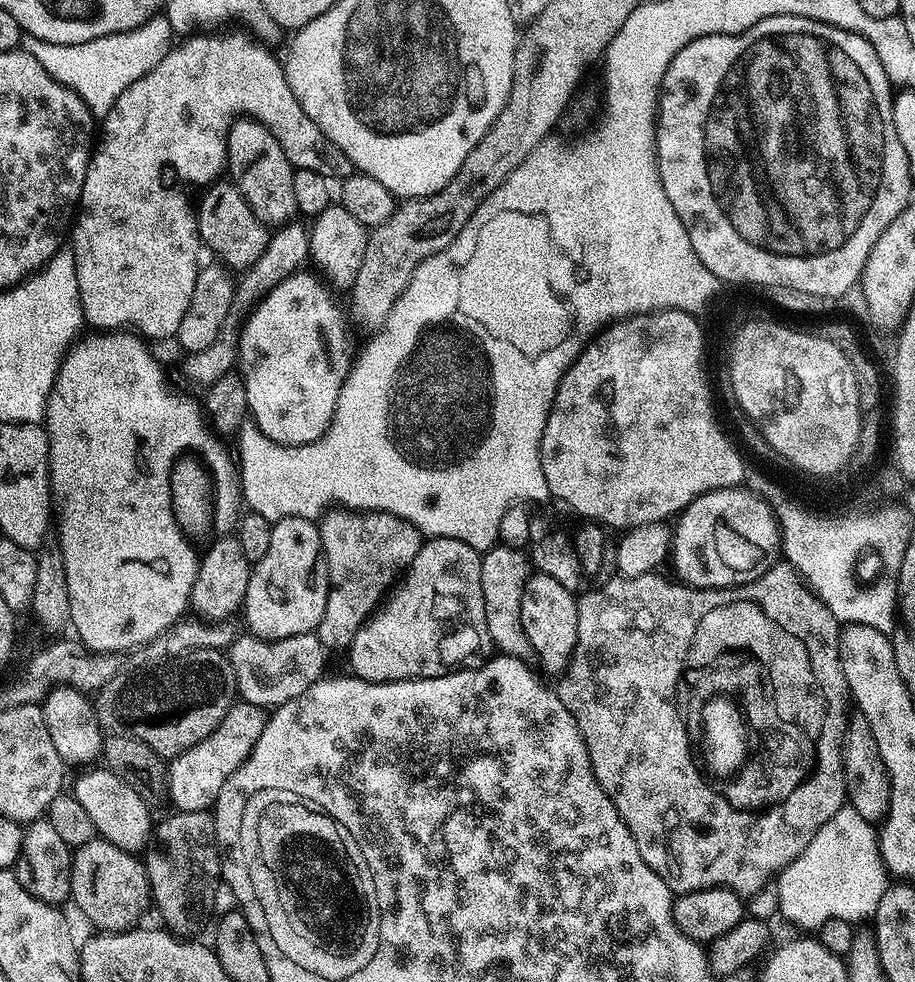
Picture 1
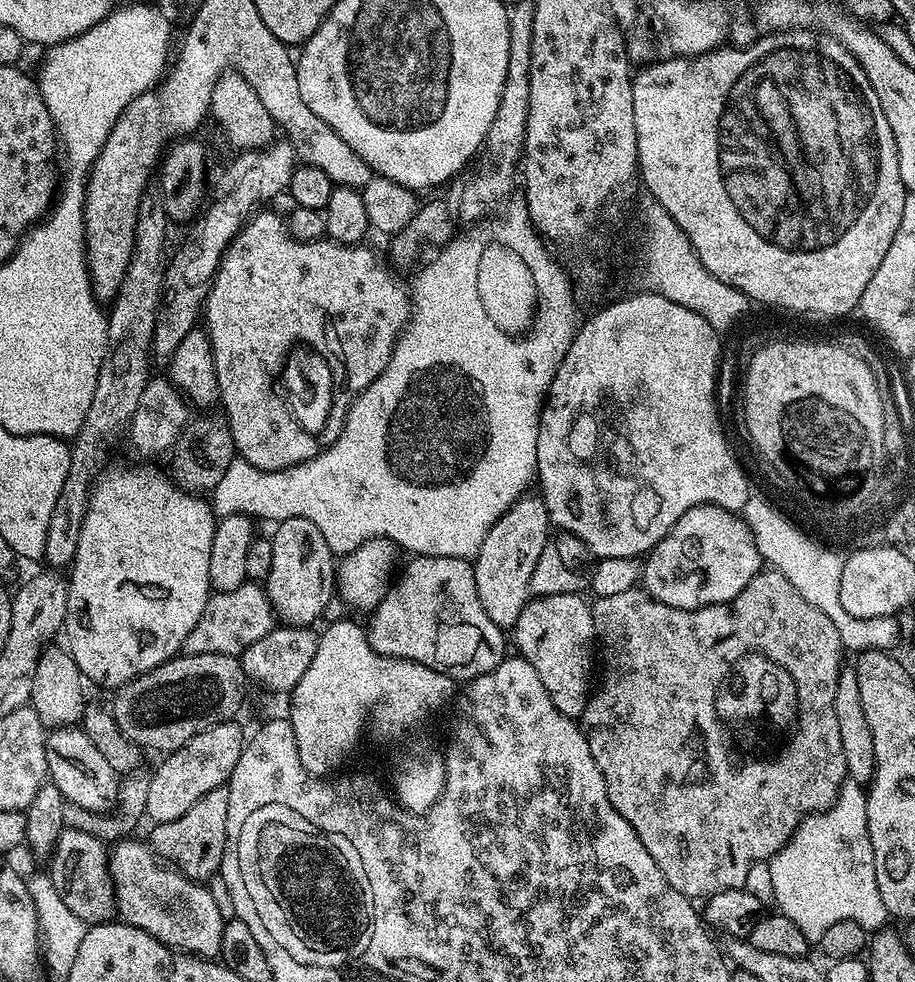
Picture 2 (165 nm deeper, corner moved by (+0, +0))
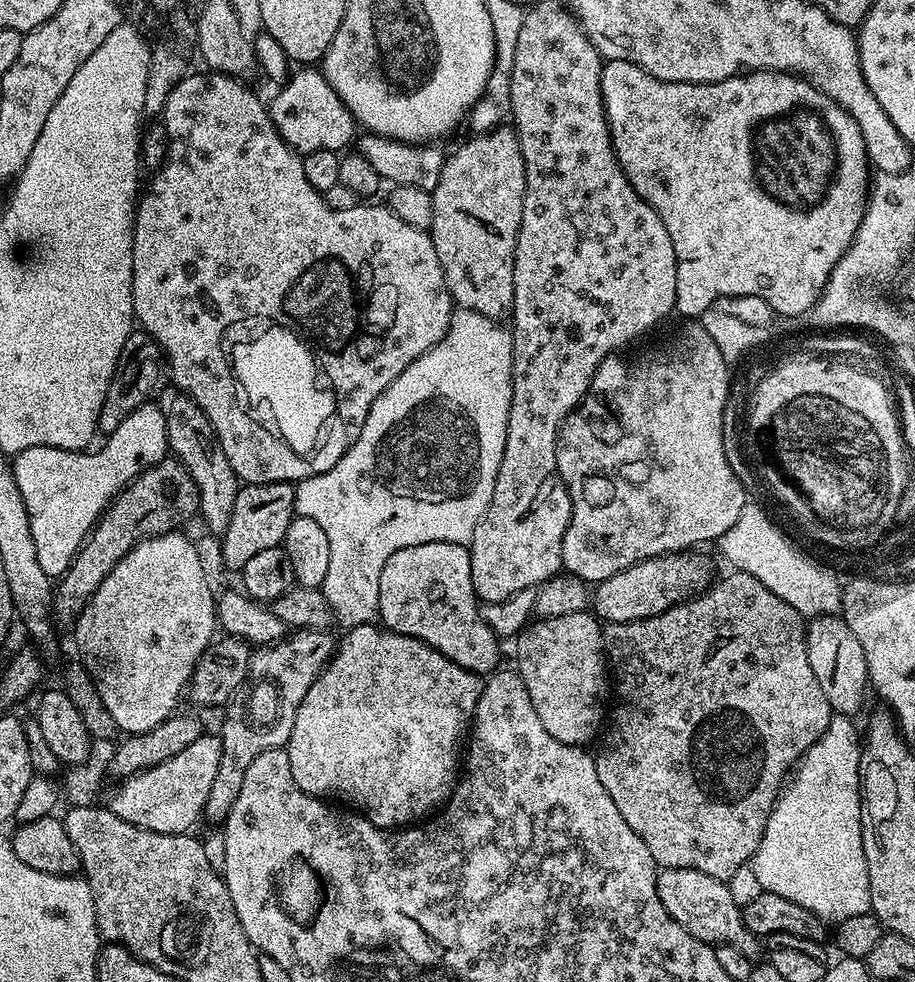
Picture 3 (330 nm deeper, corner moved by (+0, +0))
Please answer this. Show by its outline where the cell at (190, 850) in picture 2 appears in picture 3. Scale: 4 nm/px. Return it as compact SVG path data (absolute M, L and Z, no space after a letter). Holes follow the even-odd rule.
M296 630L277 644L257 647L249 655L246 678L223 709L224 725L218 729L222 762L218 762L218 778L214 778L214 786L210 786L210 798L206 798L205 821L223 825L234 806L234 798L238 798L238 790L242 790L242 778L246 778L250 762L254 762L258 754L266 754L266 750L287 745L302 698L306 698L310 686L314 685L336 652L338 640L332 634L328 630Z

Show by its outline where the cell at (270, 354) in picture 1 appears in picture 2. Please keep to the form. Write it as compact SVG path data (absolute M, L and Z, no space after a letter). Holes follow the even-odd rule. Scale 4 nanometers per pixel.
M257 211L252 219L245 224L244 230L236 235L234 242L228 247L228 253L224 255L224 261L220 263L220 273L212 283L212 289L208 295L208 299L204 302L202 320L206 325L206 331L212 343L214 366L216 367L216 381L220 387L219 396L226 396L226 398L218 398L225 412L223 415L226 417L229 430L232 431L237 453L243 459L249 460L255 468L262 468L267 472L273 472L282 468L282 436L286 436L284 432L290 434L290 414L288 414L288 410L284 406L292 406L292 402L290 402L290 398L288 400L284 398L282 402L278 398L272 398L272 394L268 390L268 378L262 378L262 376L270 376L276 370L276 366L280 362L278 358L282 356L280 352L286 348L286 340L290 340L290 338L306 338L308 342L316 344L316 352L324 358L324 366L326 366L328 376L330 376L330 382L332 382L334 410L332 410L330 424L328 424L326 432L322 434L322 444L325 444L325 446L322 446L322 452L325 452L342 434L344 423L348 417L348 411L353 402L356 401L357 396L370 386L370 382L374 382L374 378L378 378L378 374L382 374L382 370L386 370L386 366L390 362L392 345L396 337L404 331L404 326L410 319L410 288L409 285L406 286L402 281L396 280L395 274L391 272L393 269L387 263L384 265L380 261L380 256L374 249L364 247L360 244L337 244L335 240L329 240L327 238L296 240L292 237L292 232L288 228L288 221L283 215L279 216L276 212Z

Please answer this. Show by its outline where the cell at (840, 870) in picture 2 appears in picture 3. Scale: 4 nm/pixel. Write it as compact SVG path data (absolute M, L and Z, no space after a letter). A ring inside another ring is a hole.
M833 715L830 726L804 751L790 779L776 798L762 842L750 861L758 882L765 892L782 894L798 906L806 906L815 916L835 926L854 914L871 912L870 874L866 866L866 854L862 842L860 814L862 811L862 789L860 786L860 753L862 732L856 729L857 721L850 716Z

